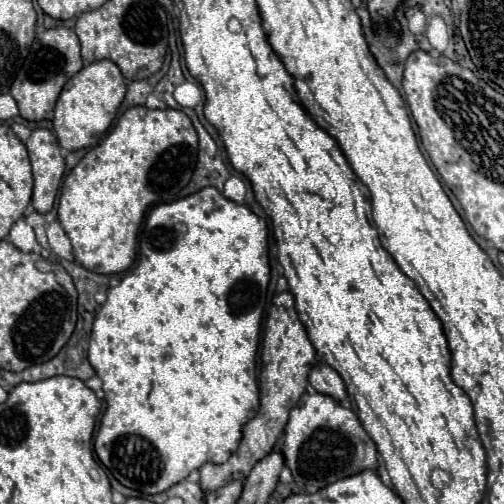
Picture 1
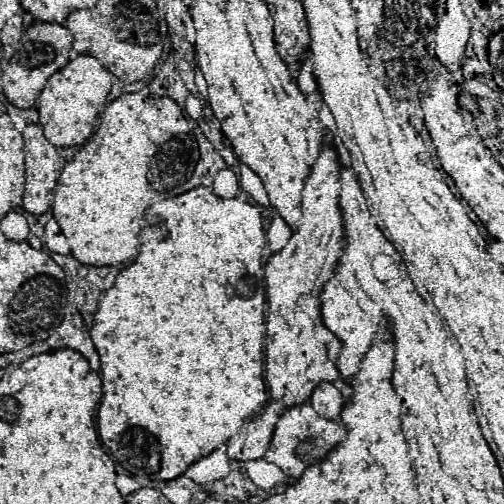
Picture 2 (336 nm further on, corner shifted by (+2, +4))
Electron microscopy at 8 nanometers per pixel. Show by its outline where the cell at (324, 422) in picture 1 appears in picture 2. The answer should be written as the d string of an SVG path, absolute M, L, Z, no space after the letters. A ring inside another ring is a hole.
M308 402L298 406L290 406L276 422L272 438L268 442L264 460L278 466L286 476L300 478L302 472L314 464L320 464L328 458L328 454L346 438L348 428L342 422L328 422L320 418Z

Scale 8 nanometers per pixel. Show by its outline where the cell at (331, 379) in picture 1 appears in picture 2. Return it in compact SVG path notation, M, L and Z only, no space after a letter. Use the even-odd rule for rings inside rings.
M320 382L310 396L312 408L322 416L324 420L336 420L342 412L344 394L340 388L336 388L332 382Z

